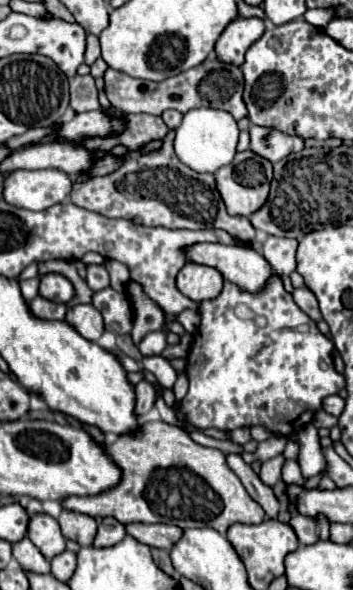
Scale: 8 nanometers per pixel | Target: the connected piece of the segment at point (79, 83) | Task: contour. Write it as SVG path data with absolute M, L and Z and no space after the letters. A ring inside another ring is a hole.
M76 75L70 79L70 107L76 113L94 111L100 107L98 91L96 91L92 75L84 75L84 77Z

